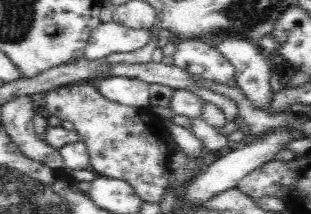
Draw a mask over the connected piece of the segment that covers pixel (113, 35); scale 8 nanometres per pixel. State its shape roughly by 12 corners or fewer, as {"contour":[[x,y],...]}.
{"contour":[[100,22],[84,51],[87,60],[137,51],[150,30]]}

